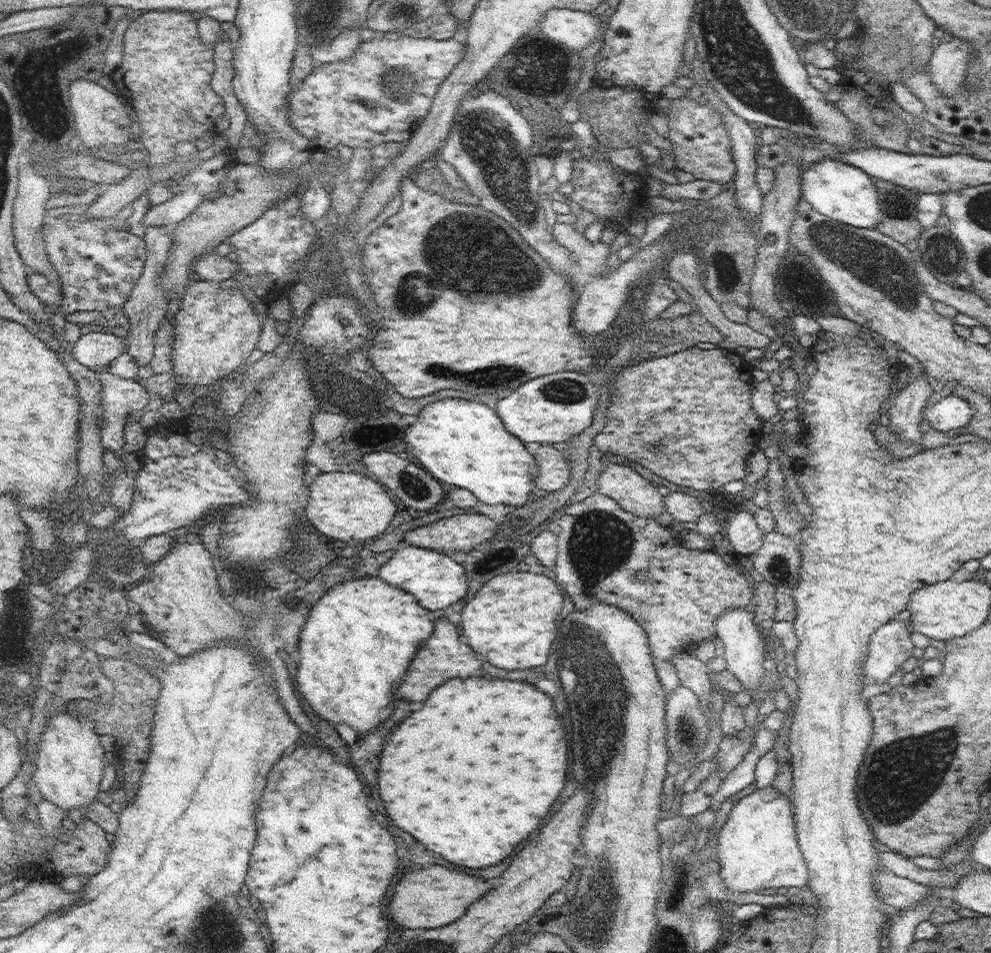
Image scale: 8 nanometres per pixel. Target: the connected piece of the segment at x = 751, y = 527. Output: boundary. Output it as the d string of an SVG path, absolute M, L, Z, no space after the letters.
M748 511L732 516L729 525L728 543L734 547L736 557L752 556L762 547L764 536Z

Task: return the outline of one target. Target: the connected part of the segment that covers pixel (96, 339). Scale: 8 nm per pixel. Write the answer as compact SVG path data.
M90 332L72 344L72 357L94 372L104 370L124 352L125 342L113 333Z

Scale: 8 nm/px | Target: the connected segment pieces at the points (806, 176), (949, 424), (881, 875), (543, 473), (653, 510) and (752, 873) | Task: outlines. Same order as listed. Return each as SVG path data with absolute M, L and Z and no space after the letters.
M824 156L821 160L812 162L801 174L802 197L820 214L851 227L876 229L884 218L880 209L879 193L873 177L860 168L846 164L834 157Z
M948 396L938 400L933 406L926 403L926 407L922 409L922 416L934 430L948 432L970 424L972 412L974 409L970 401L960 396Z
M886 870L874 871L874 884L878 886L878 896L884 903L900 911L926 903L934 891L928 885L910 881Z
M541 444L533 457L538 463L537 489L554 492L568 484L572 471L566 460L566 452L557 450L552 445Z
M604 464L596 484L600 492L636 516L657 519L664 512L665 496L629 466Z
M774 786L756 789L737 801L717 836L720 878L734 896L766 888L807 888L808 867L798 846L791 801Z

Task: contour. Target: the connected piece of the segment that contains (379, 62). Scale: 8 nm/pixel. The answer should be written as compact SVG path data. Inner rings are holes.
M374 31L374 37L370 41L360 40L349 60L315 64L312 73L297 87L292 87L291 92L286 95L290 104L287 108L289 122L292 128L308 138L312 153L318 150L327 152L338 144L352 149L371 149L382 142L405 143L427 119L442 82L454 71L458 62L462 61L464 54L465 46L452 37L436 40L402 35L400 31Z

